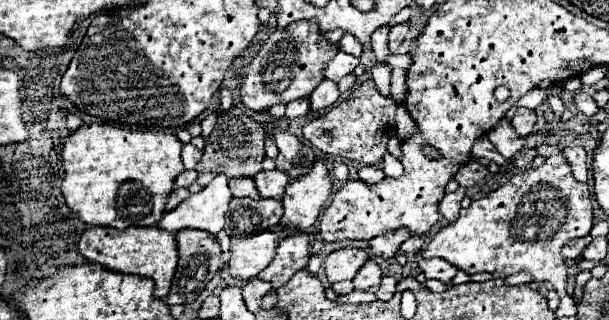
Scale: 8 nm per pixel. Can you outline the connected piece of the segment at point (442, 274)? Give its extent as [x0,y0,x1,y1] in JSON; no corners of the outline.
[414,252,458,284]

